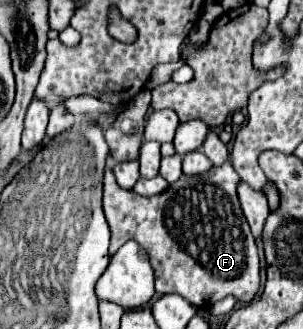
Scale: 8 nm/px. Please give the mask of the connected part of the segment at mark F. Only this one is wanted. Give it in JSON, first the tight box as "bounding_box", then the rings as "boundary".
{"bounding_box":[103,162,259,308],"boundary":[[[225,162],[199,176],[183,174],[161,194],[145,198],[121,188],[107,166],[103,210],[111,228],[109,254],[113,256],[127,240],[139,242],[151,258],[155,290],[179,294],[195,308],[213,306],[229,294],[241,302],[251,302],[259,290],[259,254],[239,206],[237,182],[239,174],[231,162]]]}

